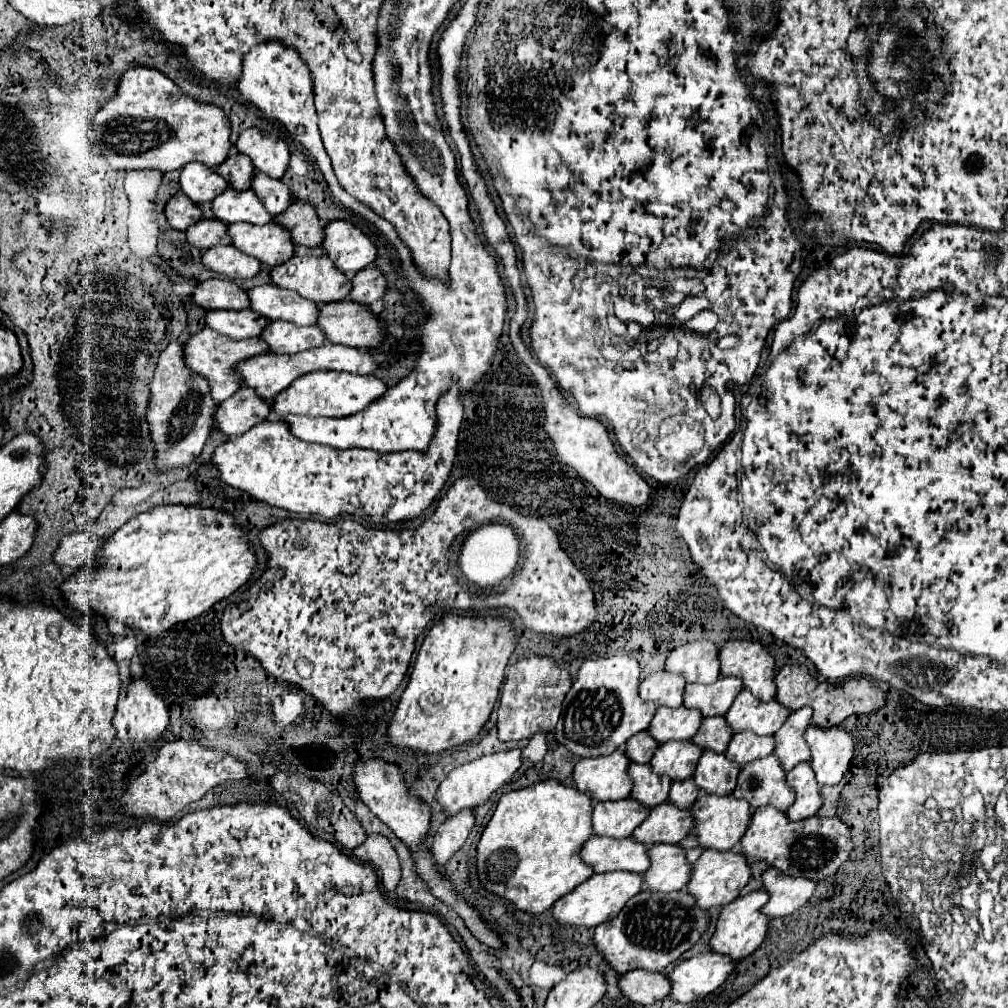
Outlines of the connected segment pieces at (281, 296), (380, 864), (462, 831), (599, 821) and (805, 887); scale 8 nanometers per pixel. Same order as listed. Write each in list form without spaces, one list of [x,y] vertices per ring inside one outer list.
[[[264,284],[248,290],[248,296],[252,310],[270,320],[288,320],[298,326],[312,326],[318,320],[318,306],[314,302],[306,302],[290,290]]]
[[[368,834],[366,840],[352,850],[352,854],[358,860],[370,862],[378,870],[378,874],[382,876],[382,884],[388,892],[396,888],[400,880],[400,862],[388,838],[384,838],[382,834]]]
[[[466,808],[454,814],[454,818],[448,818],[438,832],[434,834],[434,844],[432,844],[432,854],[438,862],[438,866],[444,866],[452,854],[466,842],[470,830],[474,828],[474,810]]]
[[[634,798],[598,802],[592,812],[594,834],[628,838],[634,832],[634,828],[638,828],[644,822],[644,818],[648,818],[648,814],[650,808],[642,806]]]
[[[768,868],[762,874],[762,882],[770,894],[770,902],[764,906],[762,912],[766,912],[772,918],[788,916],[796,912],[800,906],[804,906],[812,894],[814,894],[814,880],[808,878],[794,878],[788,874],[782,874],[776,868]]]

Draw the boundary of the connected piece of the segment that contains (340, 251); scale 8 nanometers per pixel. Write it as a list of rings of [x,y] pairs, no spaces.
[[[334,220],[324,230],[326,240],[322,246],[346,276],[352,278],[358,270],[376,260],[378,250],[374,242],[358,226],[344,220]]]

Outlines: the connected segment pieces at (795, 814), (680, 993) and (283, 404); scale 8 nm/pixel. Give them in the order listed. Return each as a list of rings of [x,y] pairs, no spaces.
[[[808,762],[794,766],[788,772],[788,784],[796,790],[796,802],[786,810],[790,820],[804,820],[814,816],[822,806],[820,786],[814,782],[814,770]]]
[[[704,952],[684,960],[668,976],[672,984],[670,998],[674,1002],[694,1002],[706,998],[726,982],[734,964],[736,962],[730,960],[730,956],[716,952]]]
[[[318,371],[304,374],[294,382],[286,392],[278,394],[272,404],[272,412],[276,416],[300,414],[300,416],[324,416],[324,418],[344,418],[364,410],[370,402],[382,396],[388,386],[376,376],[358,376],[350,372]]]

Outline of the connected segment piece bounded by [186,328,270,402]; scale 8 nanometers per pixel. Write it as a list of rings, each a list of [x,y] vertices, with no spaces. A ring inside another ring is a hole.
[[[204,328],[198,334],[190,336],[186,342],[186,366],[190,370],[202,374],[204,378],[208,378],[210,388],[212,388],[212,398],[216,402],[224,402],[242,386],[242,376],[236,372],[236,364],[242,360],[248,360],[252,356],[266,354],[268,350],[270,348],[266,346],[266,342],[262,342],[262,338],[232,340],[232,338],[226,338],[214,330],[210,330],[210,328]]]

